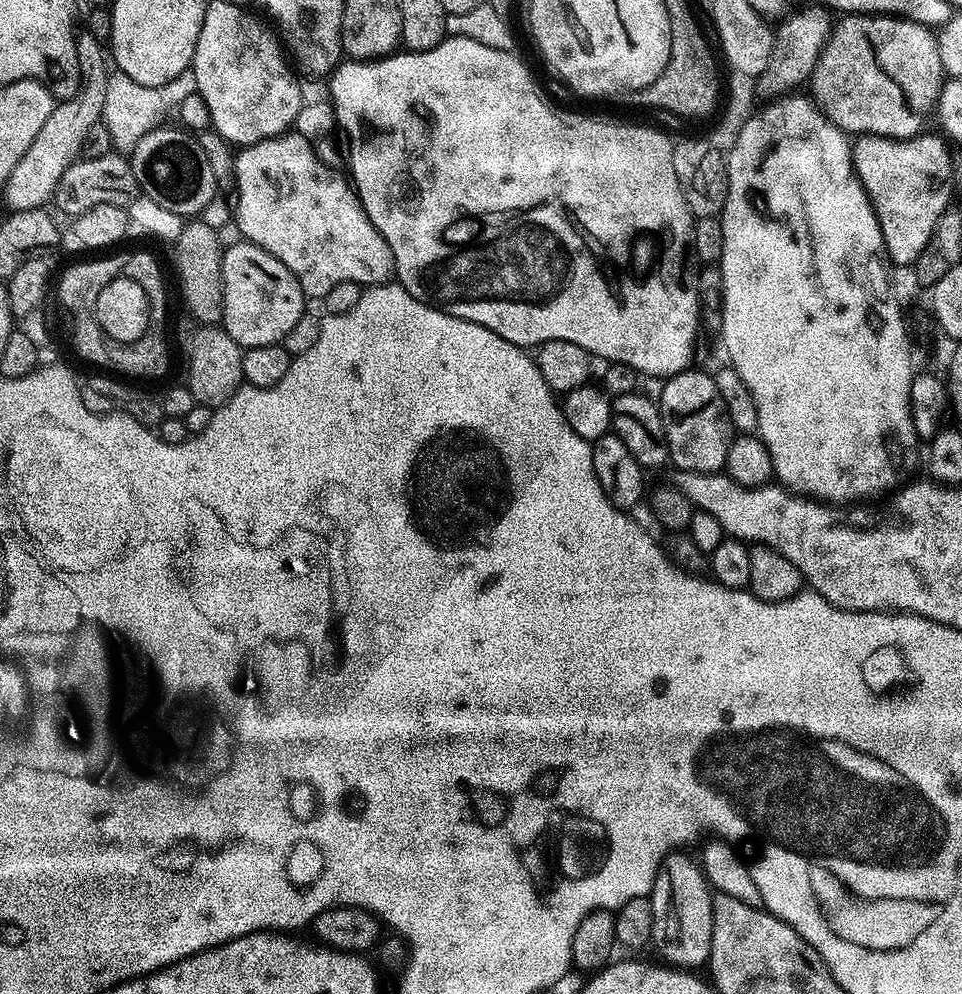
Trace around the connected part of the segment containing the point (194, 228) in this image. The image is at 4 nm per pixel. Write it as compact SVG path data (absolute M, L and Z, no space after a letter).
M196 220L185 225L183 234L174 241L176 248L176 272L180 275L180 296L188 307L187 315L200 326L216 326L224 318L224 283L222 282L222 262L224 261L224 248L220 244L221 233L209 227L203 221Z

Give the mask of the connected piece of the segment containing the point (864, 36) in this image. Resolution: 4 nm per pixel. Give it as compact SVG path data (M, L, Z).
M848 14L843 17L840 25L836 24L832 29L832 35L828 37L824 51L820 53L820 60L816 63L816 71L810 77L810 85L816 90L814 98L824 109L828 117L849 134L860 136L889 136L891 140L911 140L923 133L923 116L931 117L936 111L938 100L942 94L942 88L946 79L946 73L942 66L942 58L938 52L937 33L925 24L919 24L902 16L891 14Z

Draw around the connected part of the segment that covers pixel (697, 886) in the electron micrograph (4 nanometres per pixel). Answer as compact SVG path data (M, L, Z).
M673 850L664 857L660 869L656 871L656 881L652 883L650 899L654 906L654 934L652 944L661 952L663 959L671 965L684 968L696 968L698 964L707 965L712 941L712 898L714 892L708 879L704 877L704 869L697 857L687 856L684 850Z

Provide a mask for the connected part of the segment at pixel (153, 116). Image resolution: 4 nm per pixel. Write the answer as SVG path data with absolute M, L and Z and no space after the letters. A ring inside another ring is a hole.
M191 69L183 71L178 78L172 79L162 87L144 87L135 83L126 73L113 71L105 92L104 108L101 121L110 132L113 151L117 155L129 157L138 142L150 129L157 127L171 109L177 109L182 100L197 92L197 79Z

